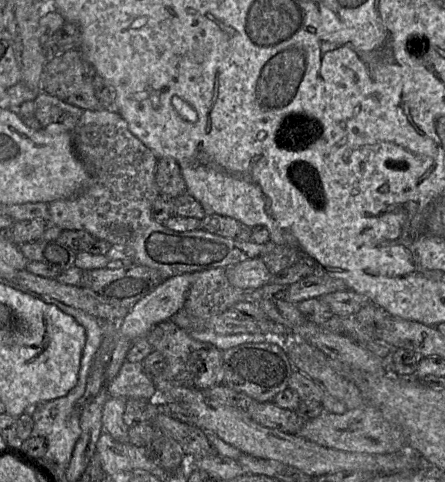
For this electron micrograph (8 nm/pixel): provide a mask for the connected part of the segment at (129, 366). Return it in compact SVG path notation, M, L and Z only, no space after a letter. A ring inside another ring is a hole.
M125 361L113 380L105 384L105 389L109 397L157 399L151 376L143 370L141 363Z

